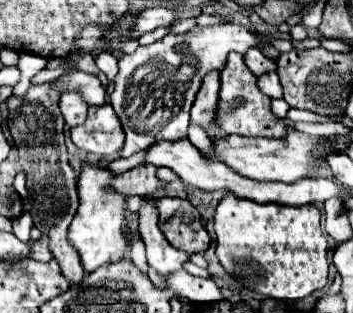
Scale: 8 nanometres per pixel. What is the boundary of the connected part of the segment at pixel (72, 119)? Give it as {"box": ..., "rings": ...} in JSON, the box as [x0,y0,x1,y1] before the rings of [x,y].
{"box":[59,92,89,128],"rings":[[[65,92],[61,94],[59,98],[59,108],[61,108],[61,114],[63,114],[63,120],[69,128],[73,126],[79,126],[83,122],[83,118],[87,116],[87,110],[89,106],[83,102],[81,94],[75,94],[75,92]]]}

